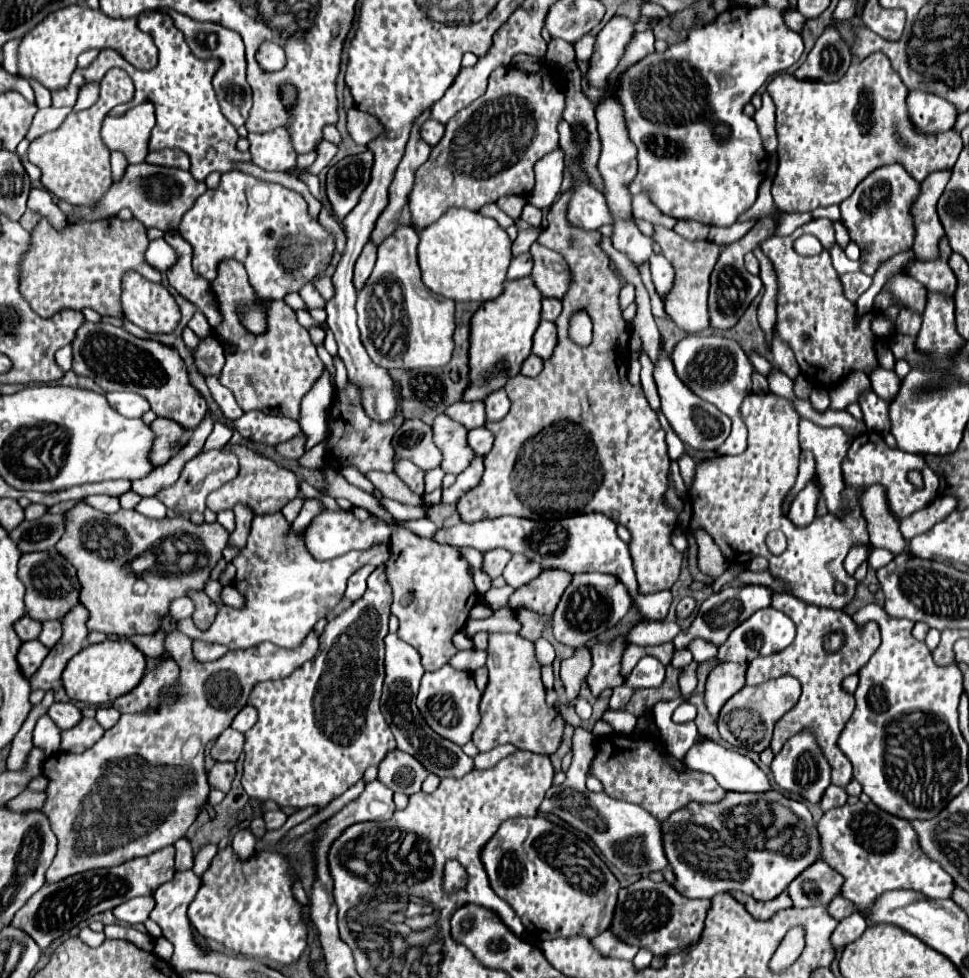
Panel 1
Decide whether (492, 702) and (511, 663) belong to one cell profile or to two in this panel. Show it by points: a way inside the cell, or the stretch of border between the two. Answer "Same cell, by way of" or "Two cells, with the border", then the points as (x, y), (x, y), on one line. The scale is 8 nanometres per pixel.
Same cell, by way of (514, 680)

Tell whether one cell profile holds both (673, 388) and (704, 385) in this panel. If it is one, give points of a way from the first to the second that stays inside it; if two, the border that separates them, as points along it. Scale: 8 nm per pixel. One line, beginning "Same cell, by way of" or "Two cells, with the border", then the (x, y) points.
Two cells, with the border (670, 355), (679, 380), (686, 384), (687, 388), (699, 398), (714, 404), (732, 421), (729, 437), (716, 450), (714, 455)

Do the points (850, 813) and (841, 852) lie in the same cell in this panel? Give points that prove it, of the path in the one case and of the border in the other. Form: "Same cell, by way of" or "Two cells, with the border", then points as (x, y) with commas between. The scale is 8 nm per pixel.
Same cell, by way of (855, 831)

